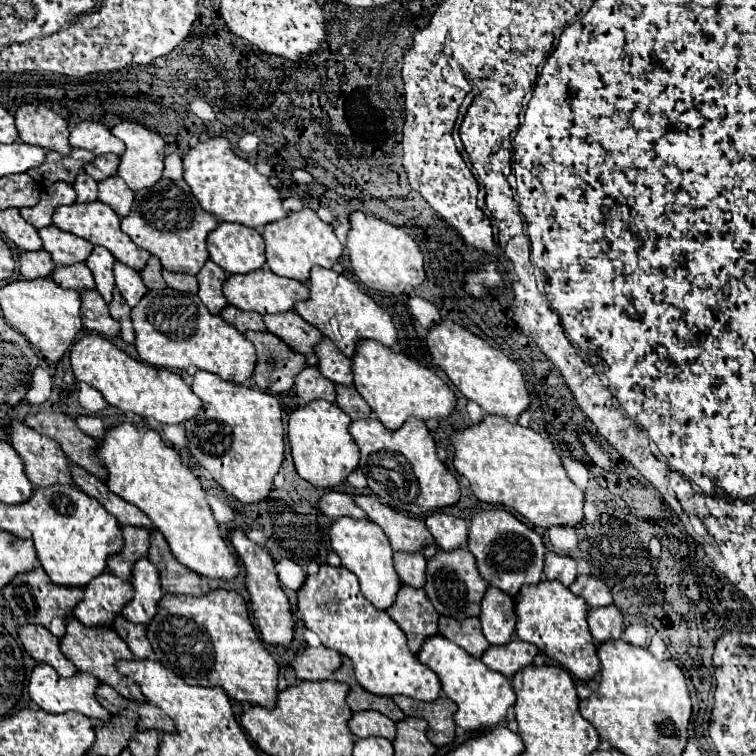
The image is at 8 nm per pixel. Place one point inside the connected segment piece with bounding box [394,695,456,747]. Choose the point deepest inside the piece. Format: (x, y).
(440, 714)

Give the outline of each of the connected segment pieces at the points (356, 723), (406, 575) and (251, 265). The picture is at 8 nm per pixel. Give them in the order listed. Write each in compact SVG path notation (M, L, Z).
M360 711L354 713L350 719L350 731L364 739L364 737L384 737L388 741L394 741L396 737L396 723L382 713L376 711Z
M394 553L394 567L404 585L414 589L426 583L426 559L422 553Z
M220 223L208 235L208 251L210 259L230 275L250 273L266 263L262 235L236 223Z

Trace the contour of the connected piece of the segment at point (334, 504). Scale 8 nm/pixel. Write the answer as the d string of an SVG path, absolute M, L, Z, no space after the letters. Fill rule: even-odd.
M328 491L320 499L320 511L326 517L338 519L338 517L352 517L352 519L368 519L368 515L354 503L352 495Z

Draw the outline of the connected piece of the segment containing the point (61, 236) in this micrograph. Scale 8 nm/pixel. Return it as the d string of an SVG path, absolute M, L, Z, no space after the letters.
M54 225L40 229L40 239L44 243L44 249L52 255L54 263L64 265L64 267L86 261L94 249L90 241L80 239L68 231L62 231Z

